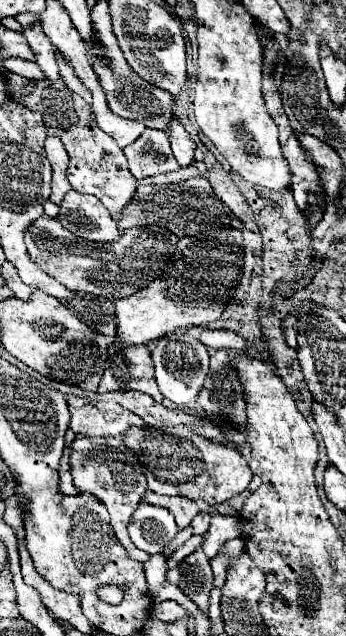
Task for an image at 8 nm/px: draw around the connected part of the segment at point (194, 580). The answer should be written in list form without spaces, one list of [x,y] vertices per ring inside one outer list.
[[[195,549],[187,555],[177,567],[167,571],[167,579],[177,585],[193,603],[197,603],[203,611],[209,607],[209,591],[213,589],[213,571],[209,559],[201,549]]]

